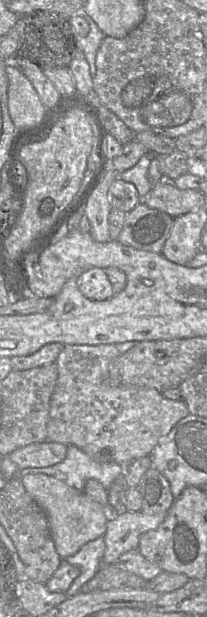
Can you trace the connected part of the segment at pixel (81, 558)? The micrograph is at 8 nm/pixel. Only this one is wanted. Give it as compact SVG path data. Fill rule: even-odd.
M101 536L84 544L76 554L63 559L80 570L79 576L74 579L70 588L65 592L67 597L78 594L81 587L94 577L101 567L104 552L105 541L104 536Z

